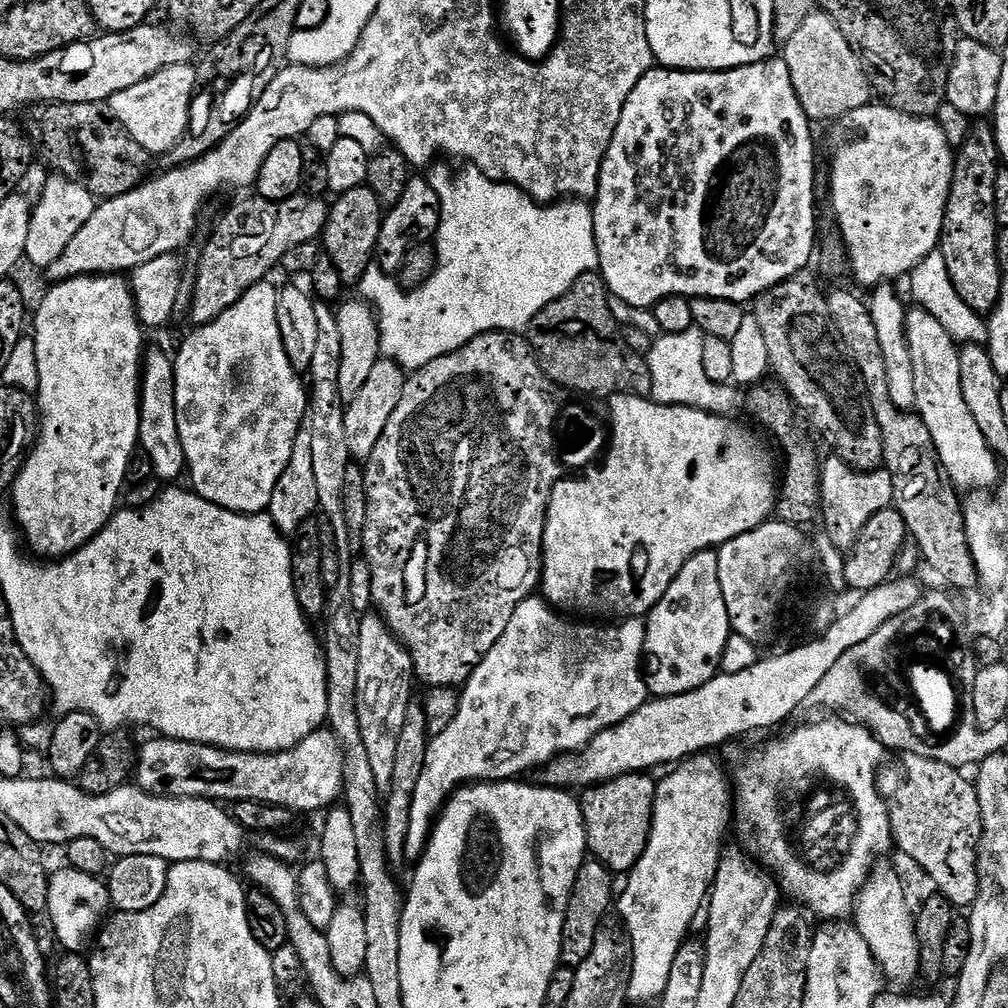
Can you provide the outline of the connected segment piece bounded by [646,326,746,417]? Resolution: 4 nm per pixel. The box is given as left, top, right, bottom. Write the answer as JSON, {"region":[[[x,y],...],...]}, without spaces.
{"region":[[[692,327],[682,334],[664,334],[654,339],[653,348],[646,357],[652,379],[651,399],[657,404],[673,404],[679,408],[697,408],[713,412],[716,416],[731,417],[745,407],[746,396],[739,387],[731,383],[716,384],[706,378],[706,366],[702,362],[704,333]]]}

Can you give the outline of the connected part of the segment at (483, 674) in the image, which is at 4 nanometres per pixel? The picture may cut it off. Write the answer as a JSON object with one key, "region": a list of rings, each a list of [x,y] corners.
{"region":[[[533,594],[528,599],[523,600],[514,610],[502,638],[498,638],[498,642],[494,642],[494,646],[480,659],[468,681],[462,685],[462,691],[459,693],[460,707],[457,708],[456,716],[450,722],[450,726],[446,726],[446,730],[442,730],[442,734],[432,736],[429,739],[426,750],[426,766],[422,766],[422,775],[419,778],[417,788],[414,790],[414,802],[410,805],[410,834],[406,834],[405,861],[416,862],[424,855],[424,850],[428,847],[428,837],[432,835],[432,826],[436,823],[440,813],[444,811],[445,804],[452,799],[453,792],[465,787],[465,785],[471,786],[481,782],[520,778],[523,777],[523,772],[528,772],[531,768],[536,767],[539,769],[558,756],[581,752],[599,732],[605,732],[606,729],[612,728],[615,724],[621,724],[623,720],[630,718],[630,714],[634,714],[642,705],[648,703],[650,693],[646,673],[642,667],[644,662],[644,630],[646,627],[643,619],[624,618],[619,622],[612,622],[616,624],[610,625],[609,628],[599,628],[596,624],[575,624],[572,620],[563,620],[556,612],[559,611],[539,595]]]}

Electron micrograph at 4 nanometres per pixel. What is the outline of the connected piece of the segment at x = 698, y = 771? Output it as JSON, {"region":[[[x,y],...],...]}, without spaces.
{"region":[[[697,754],[681,763],[679,766],[673,767],[672,772],[663,781],[662,779],[656,786],[656,801],[654,802],[654,810],[652,811],[652,829],[650,830],[650,838],[646,850],[642,854],[640,861],[627,873],[626,880],[628,885],[624,888],[624,893],[619,893],[618,908],[620,904],[620,916],[623,927],[628,933],[628,939],[632,941],[632,976],[628,980],[628,1000],[653,1000],[659,1001],[663,997],[668,979],[670,978],[670,966],[674,966],[674,958],[678,954],[680,945],[685,943],[688,927],[696,920],[696,915],[701,915],[702,909],[705,907],[706,901],[712,891],[713,883],[716,879],[716,868],[720,865],[720,857],[722,855],[722,847],[720,843],[724,840],[724,831],[728,828],[728,816],[730,820],[730,780],[724,777],[724,772],[720,769],[720,764],[716,760],[711,760],[711,755]]]}

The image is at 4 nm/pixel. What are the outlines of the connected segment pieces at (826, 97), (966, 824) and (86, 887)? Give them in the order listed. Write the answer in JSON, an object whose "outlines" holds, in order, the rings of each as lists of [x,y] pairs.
{"outlines":[[[[823,10],[813,11],[802,26],[798,26],[794,38],[784,45],[782,59],[790,70],[790,82],[794,82],[794,90],[798,94],[798,102],[802,102],[802,110],[809,120],[836,120],[853,112],[855,108],[866,106],[874,96],[860,59],[850,50],[850,46],[838,42],[836,23]]],[[[905,755],[901,768],[892,768],[879,773],[879,789],[886,797],[891,809],[892,837],[899,851],[910,854],[911,858],[926,870],[937,883],[939,895],[946,897],[953,907],[969,909],[980,897],[980,869],[978,867],[978,849],[984,823],[980,813],[980,803],[976,785],[964,777],[963,771],[944,765],[930,757]]],[[[67,866],[51,873],[48,881],[50,898],[48,899],[47,919],[52,919],[56,927],[56,936],[60,939],[63,951],[68,954],[80,954],[93,943],[98,929],[105,923],[110,912],[108,885],[101,877],[82,874]]]]}

